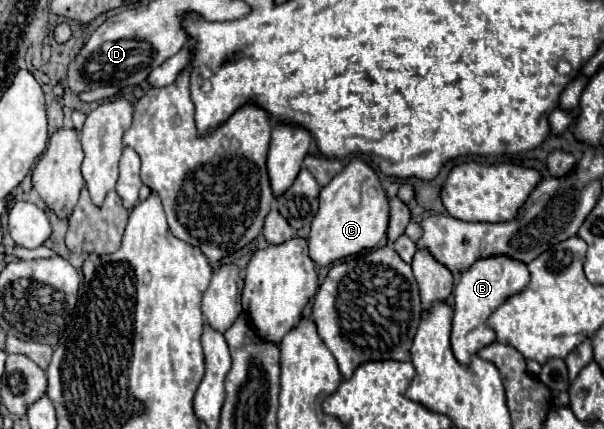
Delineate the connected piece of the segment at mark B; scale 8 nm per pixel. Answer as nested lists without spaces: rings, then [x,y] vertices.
[[[496,256],[496,258],[486,258],[486,260],[476,260],[468,272],[460,276],[460,282],[456,284],[454,290],[454,316],[452,316],[452,352],[456,360],[464,366],[470,366],[470,358],[484,346],[492,344],[496,340],[496,334],[488,330],[486,320],[488,316],[504,304],[510,296],[520,294],[526,290],[530,280],[528,268],[524,262],[516,262],[512,258]]]

